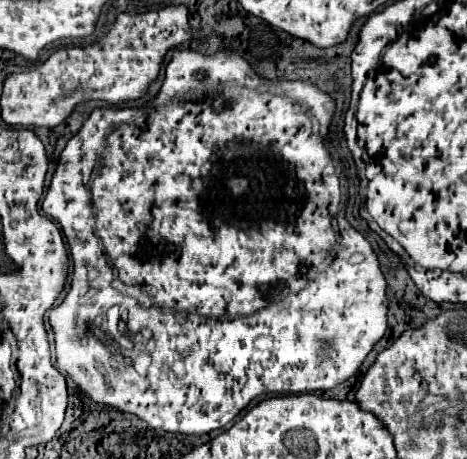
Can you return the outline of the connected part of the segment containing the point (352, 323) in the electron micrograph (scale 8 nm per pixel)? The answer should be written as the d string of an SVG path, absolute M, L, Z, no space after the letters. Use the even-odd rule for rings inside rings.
M192 50L174 52L172 60L166 66L164 84L160 90L160 96L172 96L172 100L168 100L164 104L160 102L160 106L158 106L158 102L150 102L148 106L142 108L146 114L138 114L138 118L132 118L135 109L131 107L94 108L92 114L88 116L88 120L78 130L78 134L74 134L70 138L70 142L66 144L66 148L62 150L62 154L58 158L58 168L52 176L50 188L42 200L44 214L52 216L52 220L56 220L60 224L62 232L66 234L70 258L74 264L70 290L64 296L62 304L52 308L50 316L48 316L48 322L54 330L54 342L56 342L56 366L62 374L70 376L74 380L74 384L90 400L104 404L104 406L110 406L110 408L116 408L120 412L134 414L154 430L172 432L172 434L208 434L208 432L224 428L228 422L232 422L234 416L242 408L246 408L250 400L254 400L260 394L302 394L302 392L314 392L314 390L330 390L330 388L342 384L344 380L348 380L358 370L358 366L364 362L366 354L372 350L372 346L386 332L386 318L388 318L386 286L388 284L382 274L382 266L374 254L374 248L358 230L354 230L350 226L350 222L346 220L346 216L342 212L340 212L340 232L338 232L338 224L336 224L336 212L342 202L342 192L340 192L342 186L340 186L340 178L336 174L336 166L332 164L332 156L326 148L326 138L322 136L322 134L328 134L330 120L336 110L336 100L330 94L322 92L316 84L306 84L306 82L290 82L290 98L284 94L272 94L270 90L266 90L266 82L262 82L262 86L248 88L246 80L248 74L254 76L254 68L250 66L250 62L246 58L242 58L240 52L234 52L234 50L218 50L216 54L198 54ZM237 78L240 82L239 86L232 84L237 81ZM198 82L214 82L218 86L198 84ZM304 108L314 110L314 114L318 114L318 122L322 122L322 126L320 126L322 134L318 134L314 130L316 120L312 114L304 112ZM86 182L92 192L94 216L90 210L90 192L86 190ZM98 238L102 240L104 252L106 252L108 260L112 262L112 268L116 270L116 278L120 282L142 286L152 296L152 304L156 304L158 308L168 308L168 310L176 312L176 314L168 312L162 318L164 328L162 328L162 334L156 334L156 348L151 353L152 360L148 368L148 376L140 376L136 370L126 368L126 366L132 366L132 362L130 364L124 362L124 356L120 354L118 346L114 346L112 338L108 338L108 334L106 334L106 328L104 328L106 310L114 304L128 306L128 300L126 300L126 296L122 296L120 292L116 292L110 286L110 280L114 276L112 276L110 264L106 262L106 256L102 254L102 244L98 242ZM318 270L324 270L324 272L316 280L310 282L310 278L314 278L314 274L318 274ZM116 358L122 360L120 366L114 366Z

